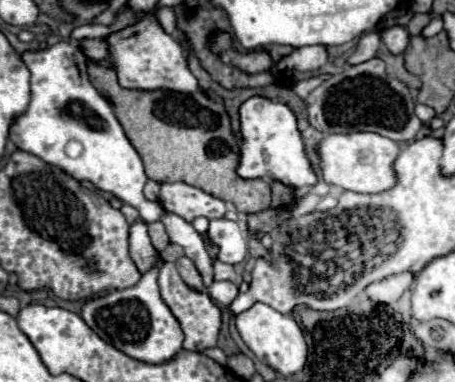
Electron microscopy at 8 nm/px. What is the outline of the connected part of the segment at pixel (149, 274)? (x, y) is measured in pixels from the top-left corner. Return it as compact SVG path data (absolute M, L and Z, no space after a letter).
M156 253L154 265L142 275L138 285L126 289L126 291L110 291L108 295L96 297L88 301L82 309L82 319L88 323L88 327L106 343L114 345L118 351L126 353L132 359L158 365L170 361L174 355L182 351L182 329L178 327L178 321L174 319L172 311L162 303L162 297L158 295L158 261L160 255Z

